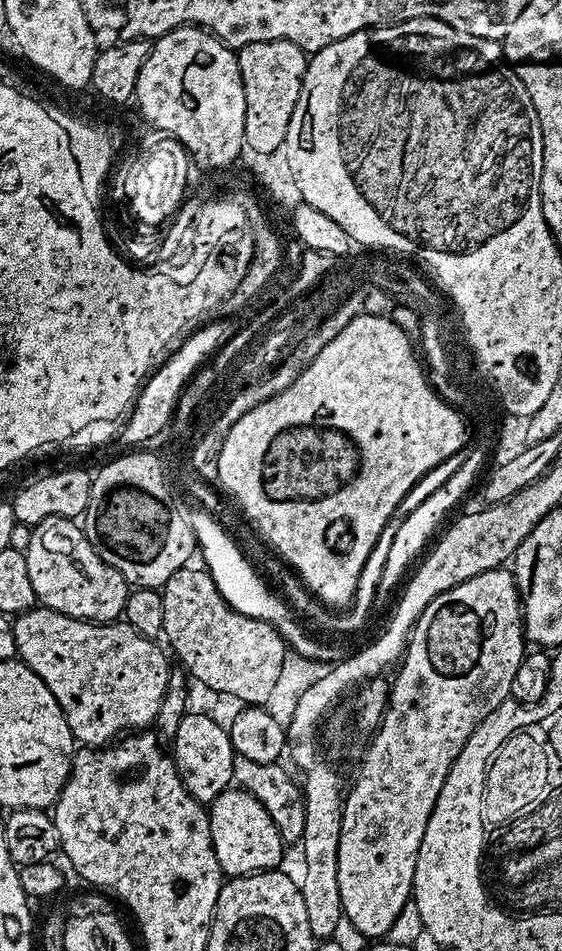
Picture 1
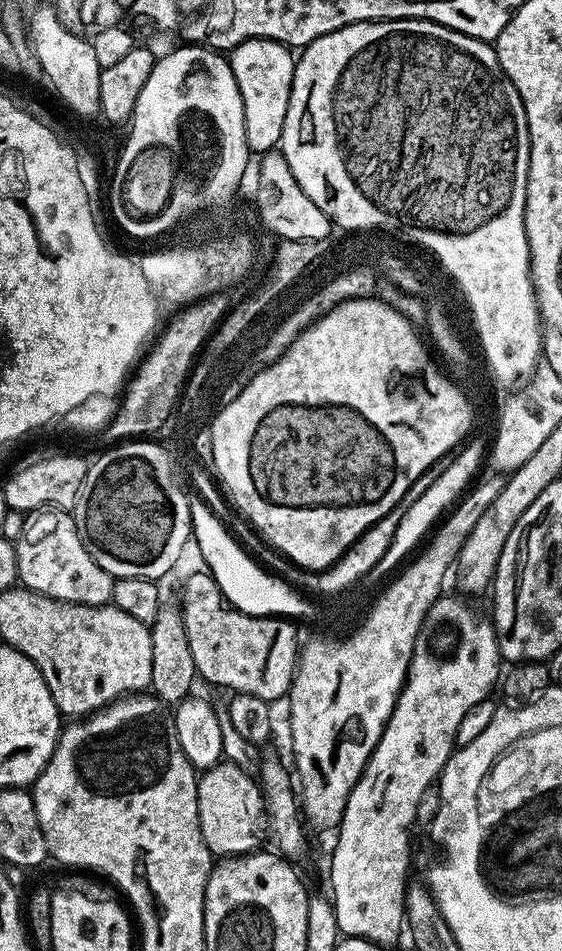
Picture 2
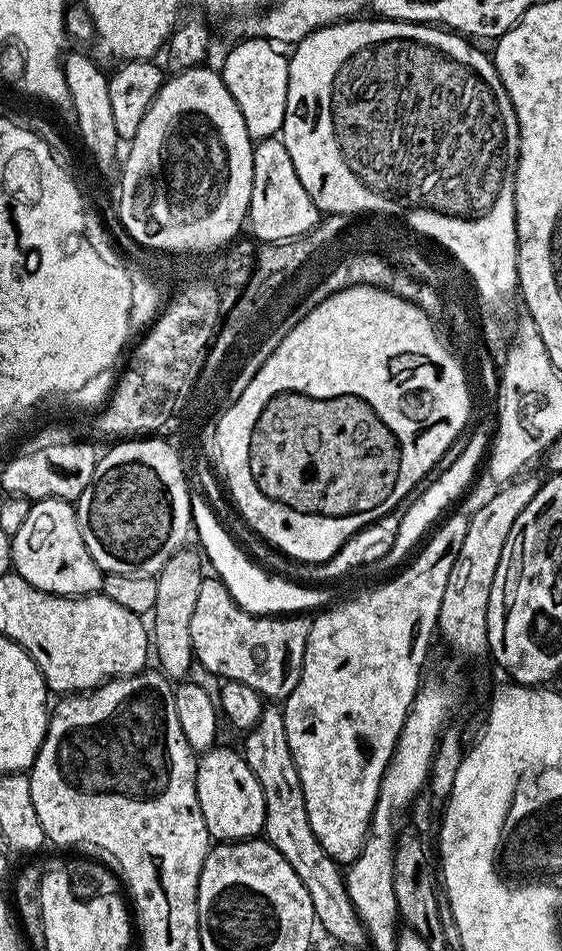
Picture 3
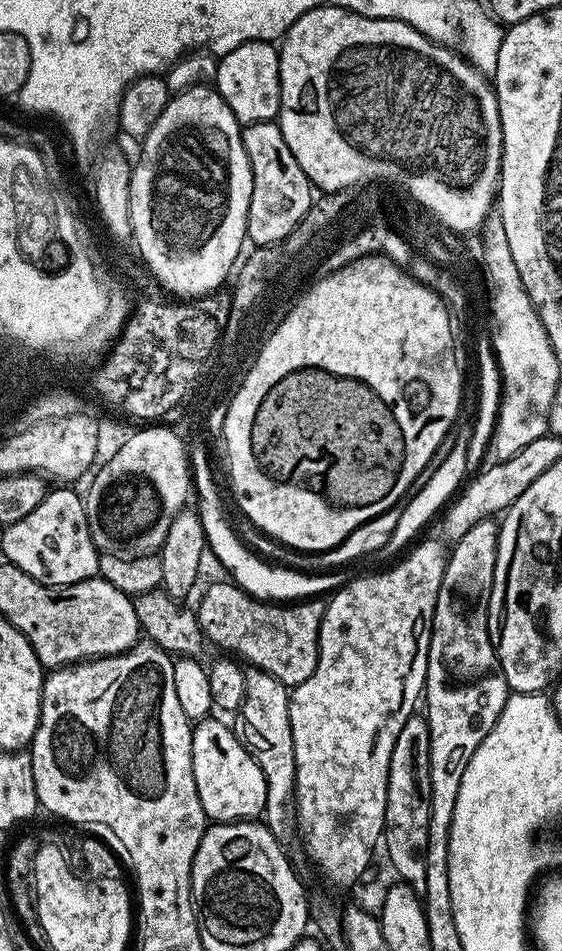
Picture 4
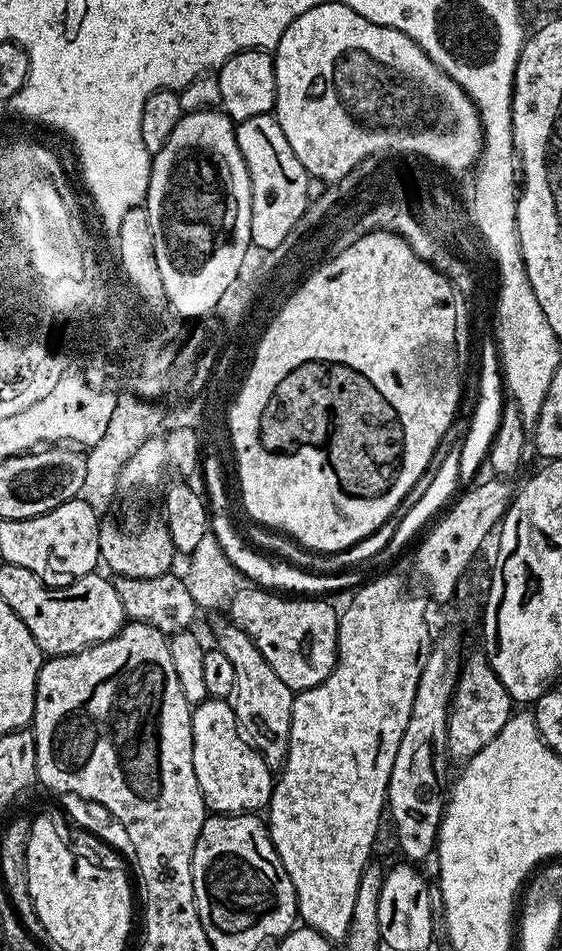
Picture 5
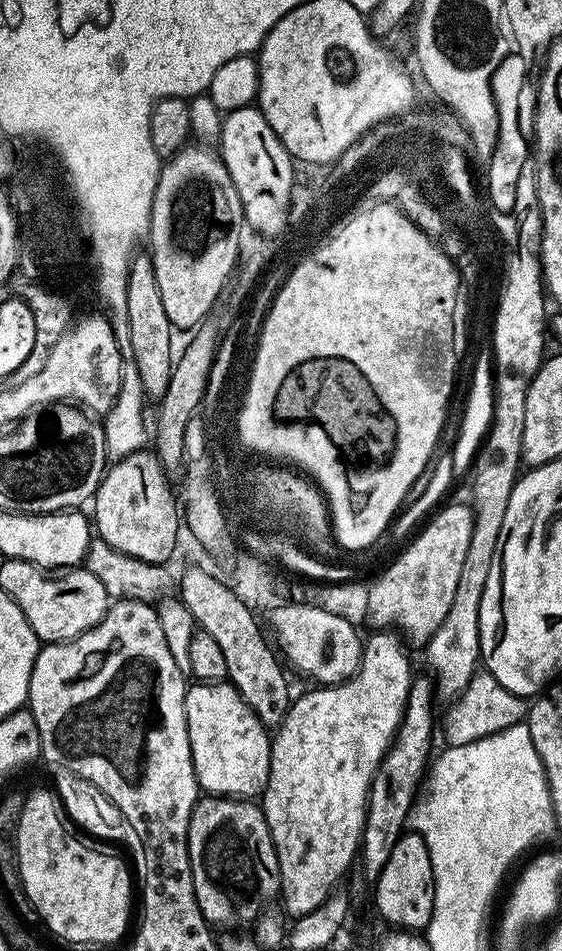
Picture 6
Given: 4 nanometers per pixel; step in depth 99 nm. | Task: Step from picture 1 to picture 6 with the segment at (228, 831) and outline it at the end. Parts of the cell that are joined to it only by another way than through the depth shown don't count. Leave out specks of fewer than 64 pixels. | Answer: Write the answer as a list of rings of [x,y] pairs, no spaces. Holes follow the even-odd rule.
[[[230,682],[223,684],[193,683],[184,693],[184,709],[186,710],[186,726],[197,785],[205,793],[213,796],[259,797],[268,784],[272,742],[269,729],[254,714],[254,710],[250,710],[250,706],[242,698],[239,690]]]

